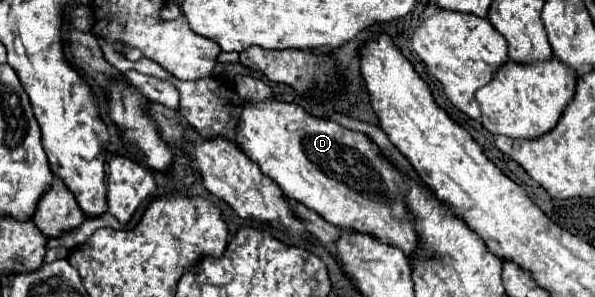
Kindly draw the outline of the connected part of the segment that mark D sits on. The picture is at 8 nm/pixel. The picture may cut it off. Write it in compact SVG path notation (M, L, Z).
M267 98L263 102L243 100L237 116L237 144L239 148L267 174L271 180L279 184L287 198L293 198L307 208L321 214L327 222L339 228L353 228L359 232L369 232L377 236L381 242L399 246L407 256L419 256L419 240L413 228L413 218L403 204L403 194L407 186L401 174L389 166L379 156L377 146L361 132L353 132L337 122L327 118L311 116L303 106L295 102L285 102L277 98Z

